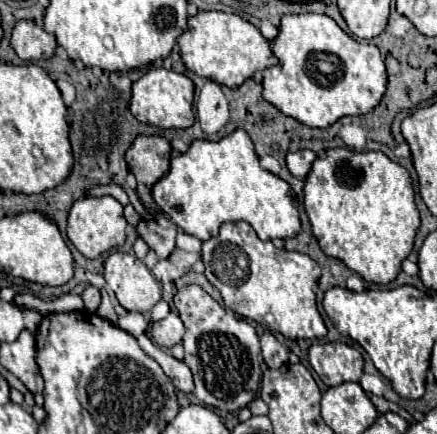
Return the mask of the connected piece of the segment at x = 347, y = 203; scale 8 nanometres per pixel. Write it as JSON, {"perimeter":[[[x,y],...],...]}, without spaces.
{"perimeter":[[[347,147],[327,149],[325,157],[315,159],[305,179],[305,211],[323,253],[341,259],[365,281],[377,285],[391,283],[399,275],[401,263],[411,253],[419,229],[419,211],[411,175],[403,165],[391,161],[381,151],[353,151]]]}

